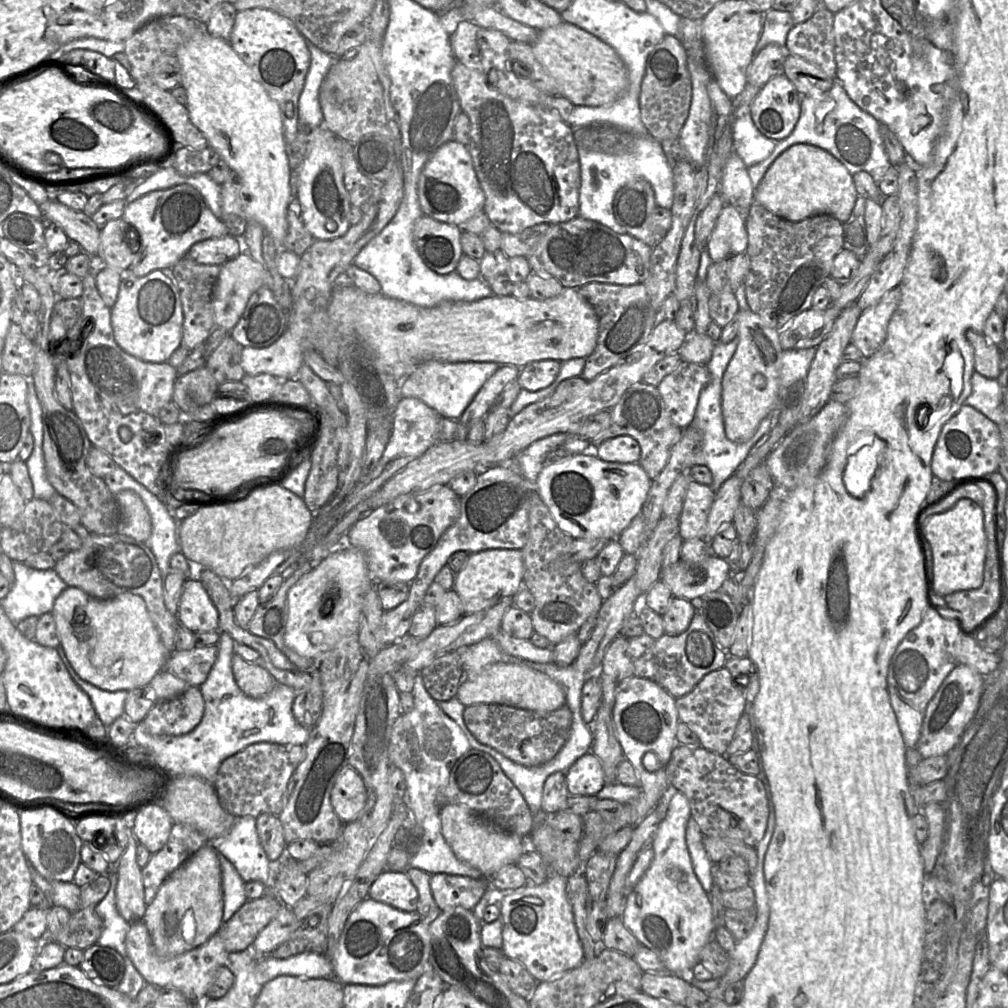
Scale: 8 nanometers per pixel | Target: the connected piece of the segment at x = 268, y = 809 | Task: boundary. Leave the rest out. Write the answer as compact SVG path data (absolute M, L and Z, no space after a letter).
M258 742L225 759L213 783L222 807L235 817L268 813L278 816L288 782L305 758L304 746Z

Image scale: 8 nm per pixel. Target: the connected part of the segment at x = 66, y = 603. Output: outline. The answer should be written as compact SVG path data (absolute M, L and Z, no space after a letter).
M68 586L55 599L52 611L60 644L76 673L90 684L107 691L126 690L149 685L153 677L166 668L171 655L149 616L140 595L123 593L108 599L96 599L82 589Z

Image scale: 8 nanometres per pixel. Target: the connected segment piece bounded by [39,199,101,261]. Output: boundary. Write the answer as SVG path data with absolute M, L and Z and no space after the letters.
M47 200L39 205L47 223L59 226L68 238L77 242L81 249L98 261L100 227L83 211L75 211L57 200Z

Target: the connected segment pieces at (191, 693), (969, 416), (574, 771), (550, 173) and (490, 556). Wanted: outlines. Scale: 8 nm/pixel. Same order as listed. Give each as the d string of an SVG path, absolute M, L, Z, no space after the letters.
M197 686L180 695L156 701L143 723L152 735L178 736L191 732L204 715L205 702Z
M963 404L960 410L941 429L933 451L931 469L934 476L944 481L955 481L970 475L988 476L998 471L1000 456L1001 437L999 427L972 406Z
M592 751L577 759L565 773L572 796L595 796L606 784L603 765Z
M456 61L453 66L451 77L459 99L461 110L467 114L470 120L470 137L467 148L480 186L485 194L484 211L489 217L491 223L502 233L517 234L536 224L562 223L578 217L579 191L581 185L579 153L573 134L574 129L567 122L563 121L559 112L556 109L543 109L511 99L491 86L482 70L471 69L458 61Z
M487 549L471 553L463 566L456 573L453 589L458 593L465 614L484 611L498 604L504 598L514 597L523 587L524 562L523 553L519 549Z

